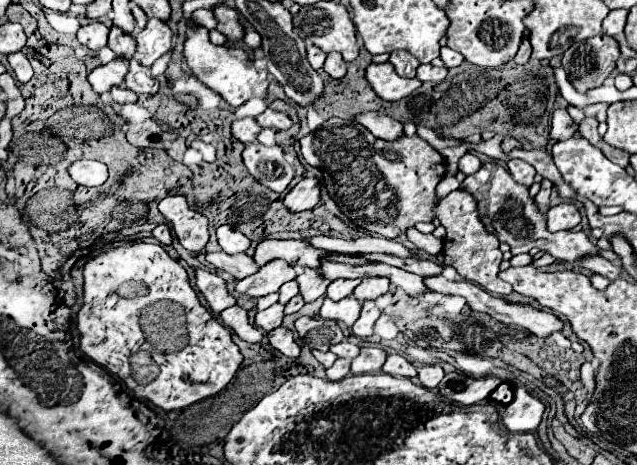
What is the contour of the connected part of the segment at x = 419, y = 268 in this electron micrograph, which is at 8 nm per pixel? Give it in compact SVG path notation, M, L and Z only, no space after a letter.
M369 253L367 257L387 263L387 265L393 265L393 267L399 267L399 269L405 269L409 273L417 273L421 277L437 277L443 273L443 267L439 263L425 261L425 259L397 259L393 255L379 255L379 253Z

